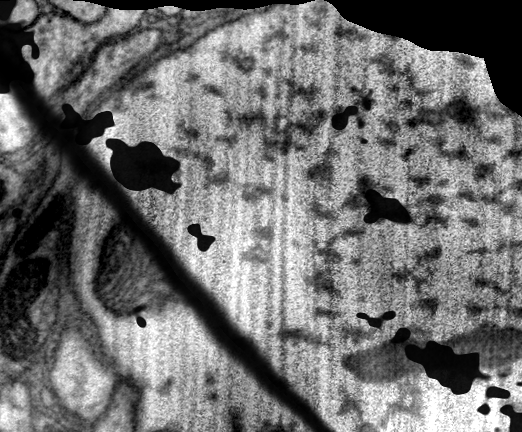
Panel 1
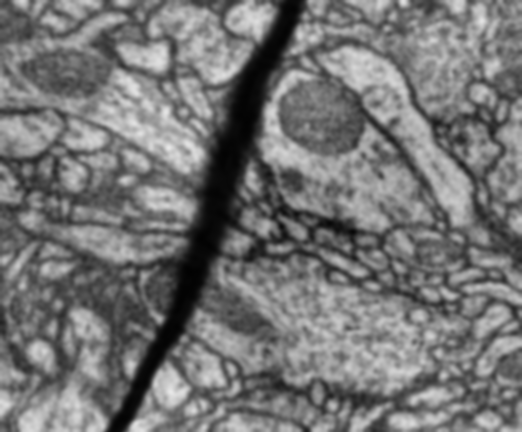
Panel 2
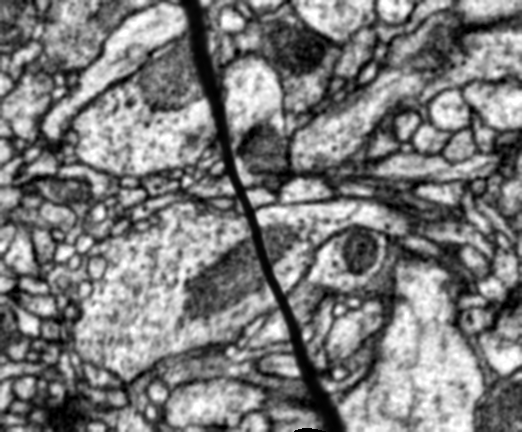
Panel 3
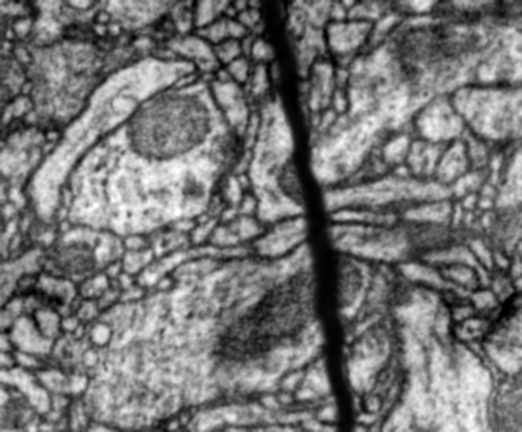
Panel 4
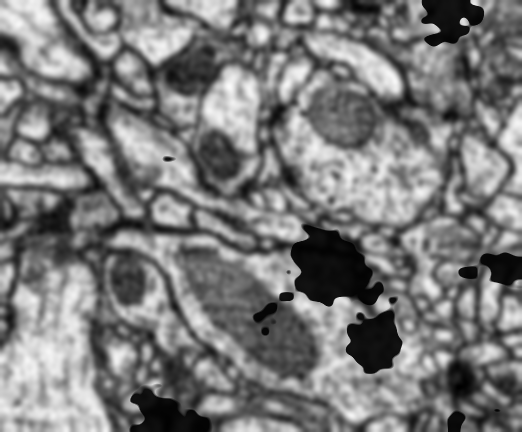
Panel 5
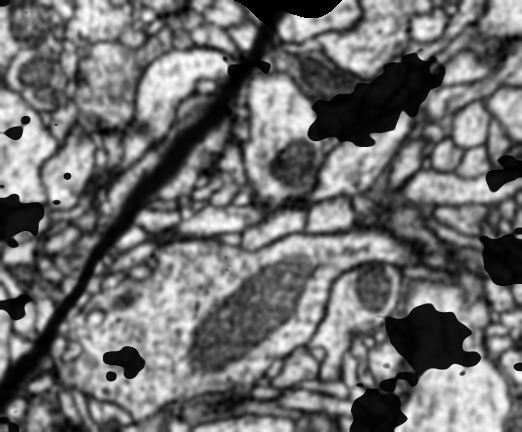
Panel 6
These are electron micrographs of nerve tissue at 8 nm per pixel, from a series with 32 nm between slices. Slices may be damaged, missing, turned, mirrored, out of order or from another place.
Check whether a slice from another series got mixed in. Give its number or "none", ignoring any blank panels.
1

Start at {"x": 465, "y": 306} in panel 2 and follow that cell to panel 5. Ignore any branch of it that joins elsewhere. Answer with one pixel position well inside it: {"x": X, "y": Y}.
{"x": 465, "y": 303}

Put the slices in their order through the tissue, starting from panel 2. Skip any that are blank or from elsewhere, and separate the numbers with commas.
2, 4, 3, 6, 5

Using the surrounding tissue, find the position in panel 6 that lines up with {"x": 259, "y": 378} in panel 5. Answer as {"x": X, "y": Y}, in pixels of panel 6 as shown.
{"x": 242, "y": 378}

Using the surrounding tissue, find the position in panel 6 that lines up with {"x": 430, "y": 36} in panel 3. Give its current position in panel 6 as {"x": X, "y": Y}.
{"x": 466, "y": 44}

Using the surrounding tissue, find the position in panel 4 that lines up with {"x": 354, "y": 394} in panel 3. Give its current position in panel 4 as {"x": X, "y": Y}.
{"x": 388, "y": 420}

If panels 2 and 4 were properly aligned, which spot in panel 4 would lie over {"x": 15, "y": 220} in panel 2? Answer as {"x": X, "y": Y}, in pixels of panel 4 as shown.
{"x": 502, "y": 221}

